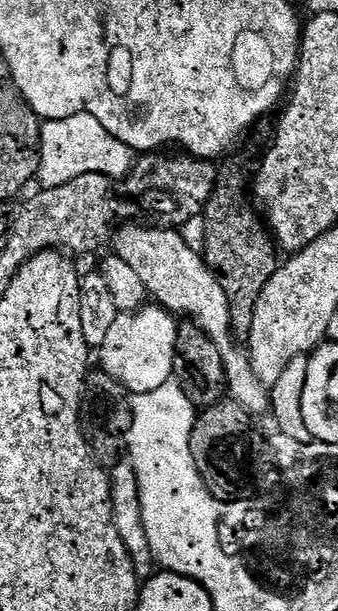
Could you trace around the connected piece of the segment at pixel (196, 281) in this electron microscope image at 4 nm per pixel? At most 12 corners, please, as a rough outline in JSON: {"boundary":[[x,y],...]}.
{"boundary":[[126,226],[113,253],[164,310],[213,344],[229,399],[271,393],[231,336],[226,296],[177,231]]}

